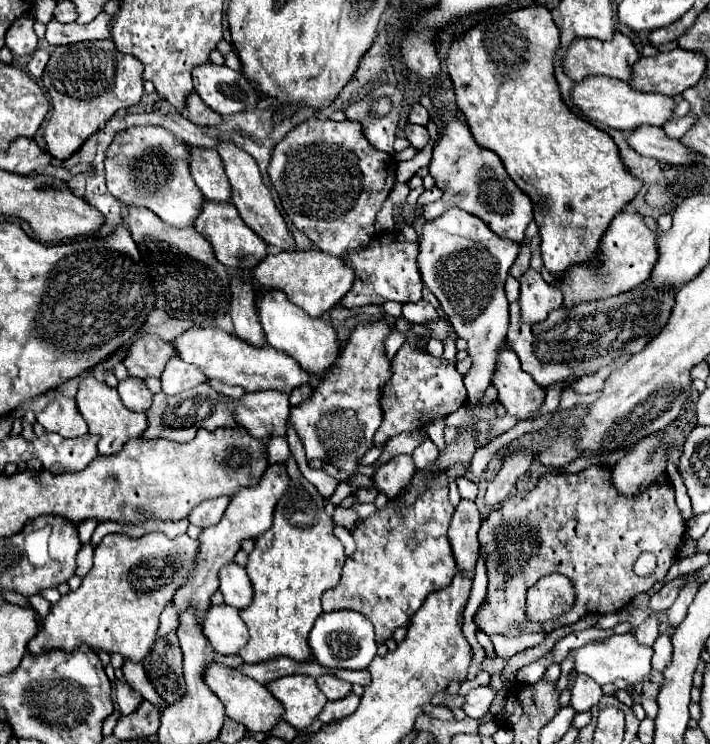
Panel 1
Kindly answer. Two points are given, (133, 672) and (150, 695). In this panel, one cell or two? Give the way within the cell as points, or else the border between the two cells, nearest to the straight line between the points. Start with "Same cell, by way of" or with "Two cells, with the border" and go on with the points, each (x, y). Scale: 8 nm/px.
Same cell, by way of (139, 685)

